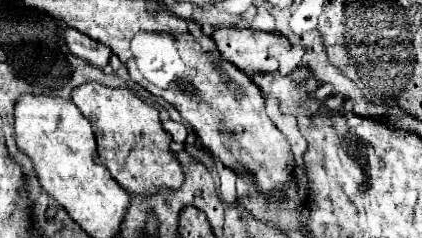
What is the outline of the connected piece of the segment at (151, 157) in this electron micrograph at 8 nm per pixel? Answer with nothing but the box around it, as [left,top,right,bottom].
[72,81,184,195]

